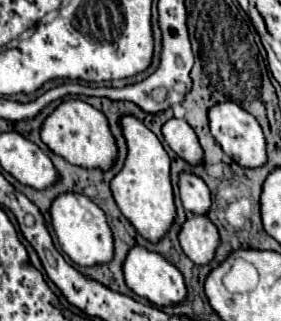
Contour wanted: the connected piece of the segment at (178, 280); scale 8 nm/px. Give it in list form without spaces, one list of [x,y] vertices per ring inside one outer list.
[[[133,245],[123,261],[125,283],[155,305],[173,305],[185,297],[183,275],[163,255]]]

